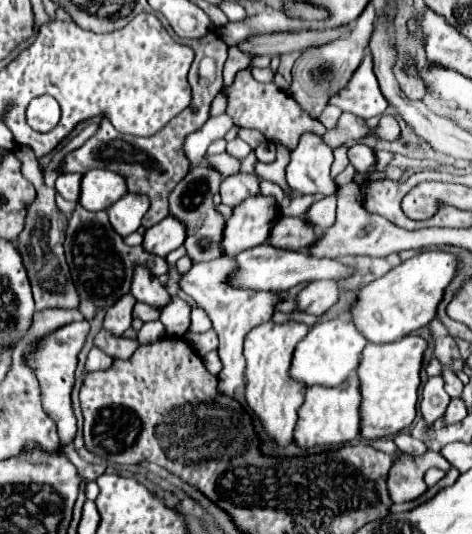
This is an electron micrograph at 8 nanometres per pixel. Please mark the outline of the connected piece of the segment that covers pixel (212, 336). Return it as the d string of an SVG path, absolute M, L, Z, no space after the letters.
M208 330L204 334L186 334L184 336L200 356L206 356L210 350L216 350L218 348L218 336L214 330Z

